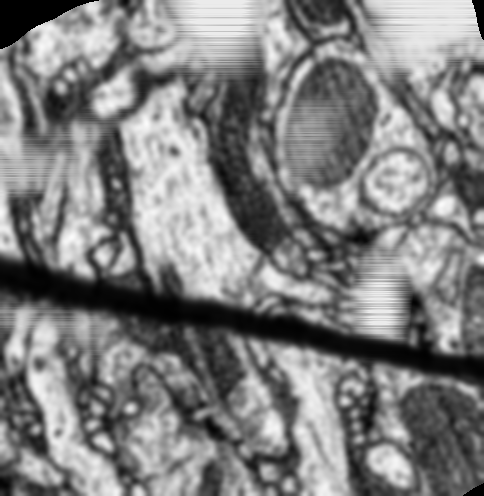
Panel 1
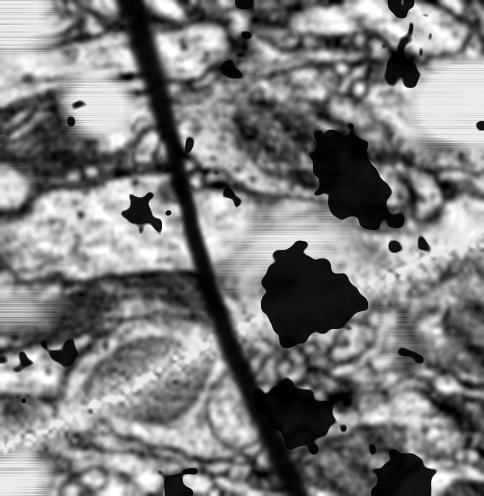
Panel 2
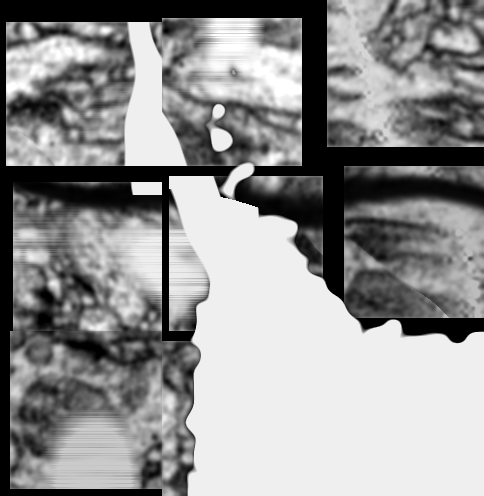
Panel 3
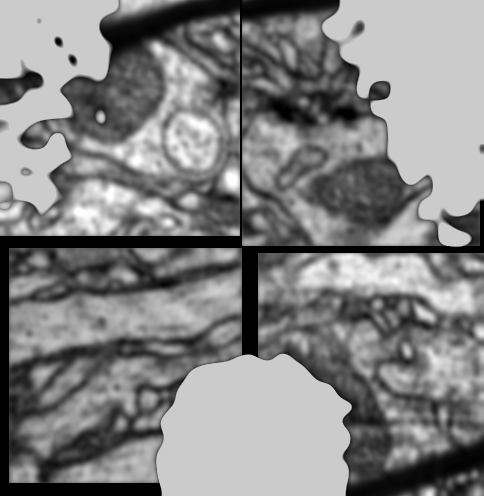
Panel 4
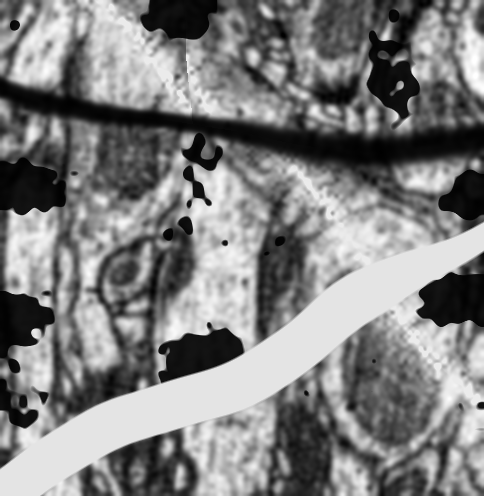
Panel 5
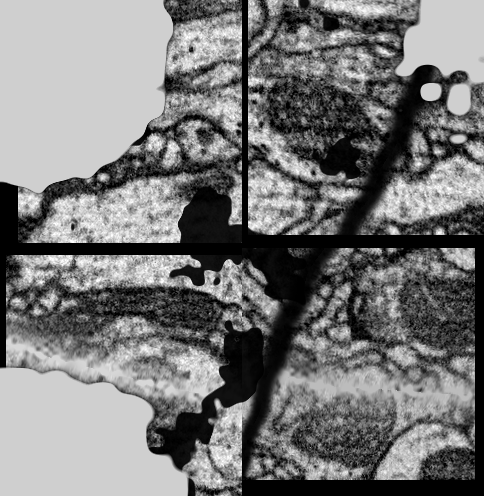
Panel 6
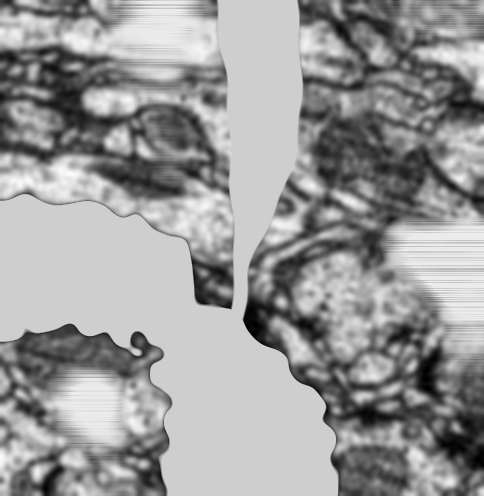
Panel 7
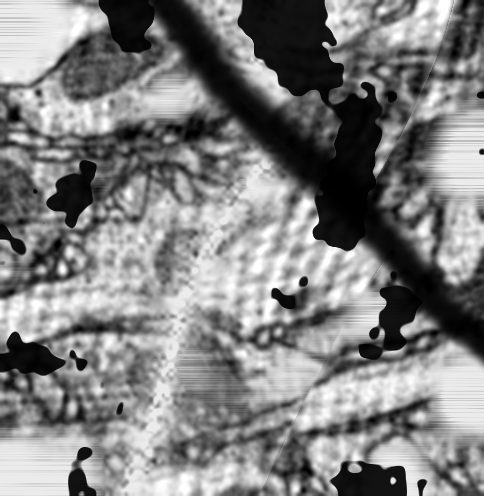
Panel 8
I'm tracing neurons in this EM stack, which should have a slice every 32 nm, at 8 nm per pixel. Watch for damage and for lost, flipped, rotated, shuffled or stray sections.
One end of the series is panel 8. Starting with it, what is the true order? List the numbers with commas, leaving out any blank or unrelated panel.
8, 4, 1, 6, 2, 5, 7, 3

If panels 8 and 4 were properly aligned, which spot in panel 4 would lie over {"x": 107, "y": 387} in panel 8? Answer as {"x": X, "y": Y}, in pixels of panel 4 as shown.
{"x": 409, "y": 430}

